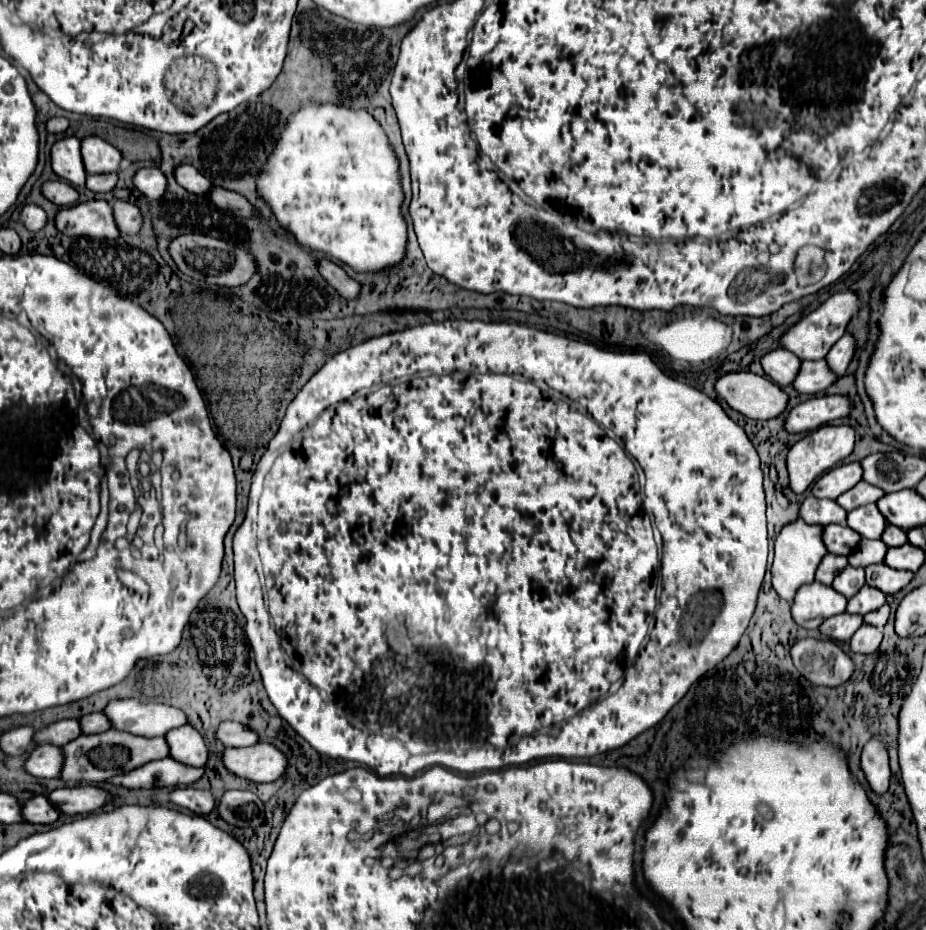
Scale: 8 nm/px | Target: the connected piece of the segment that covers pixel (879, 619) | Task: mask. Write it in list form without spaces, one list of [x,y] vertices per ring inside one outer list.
[[[884,604],[882,608],[866,614],[866,616],[864,616],[864,622],[866,622],[866,624],[872,624],[872,626],[876,626],[876,628],[884,628],[884,624],[888,622],[888,616],[890,616],[890,606]]]

